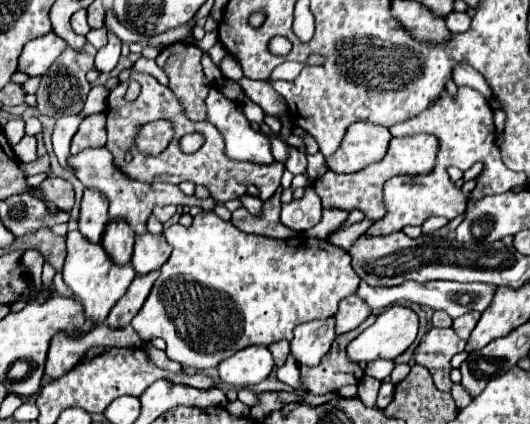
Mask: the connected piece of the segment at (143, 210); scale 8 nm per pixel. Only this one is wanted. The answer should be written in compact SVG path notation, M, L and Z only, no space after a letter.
M103 146L103 148L89 148L89 150L81 150L75 156L67 158L67 164L71 166L73 174L83 182L83 186L87 188L97 188L101 190L107 200L109 200L109 218L125 218L129 222L129 226L133 226L133 230L137 234L147 232L147 218L153 210L153 206L167 206L167 204L175 204L175 206L199 206L203 210L213 210L217 206L217 202L213 198L207 200L197 200L195 196L185 196L177 186L173 184L165 184L165 182L139 182L133 178L127 178L113 162L113 154Z

